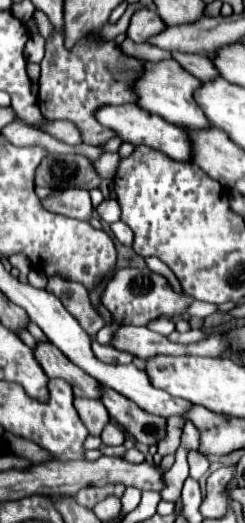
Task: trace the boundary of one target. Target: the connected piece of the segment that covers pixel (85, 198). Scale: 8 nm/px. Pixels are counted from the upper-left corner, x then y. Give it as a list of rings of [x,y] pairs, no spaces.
[[[52,190],[52,194],[42,200],[42,206],[50,212],[78,220],[88,220],[92,216],[92,204],[86,190]]]

